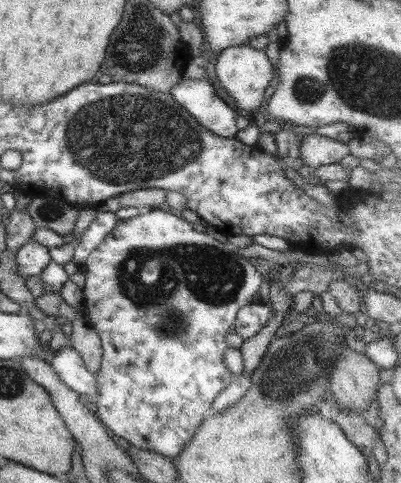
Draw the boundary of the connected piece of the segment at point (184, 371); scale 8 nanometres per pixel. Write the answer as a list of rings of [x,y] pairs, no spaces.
[[[159,208],[143,209],[136,216],[119,219],[103,242],[91,251],[79,268],[85,274],[84,287],[81,289],[81,305],[85,312],[85,319],[100,338],[102,348],[100,367],[94,374],[96,382],[95,415],[111,434],[127,440],[130,445],[139,450],[160,454],[173,462],[173,458],[177,458],[177,455],[197,432],[213,399],[233,379],[233,374],[227,370],[224,361],[224,352],[228,347],[225,344],[225,334],[230,331],[229,326],[234,324],[239,307],[255,302],[263,294],[265,286],[261,281],[261,275],[251,265],[250,260],[242,258],[237,253],[236,247],[231,243],[219,243],[205,232],[196,232],[191,227],[191,223]]]

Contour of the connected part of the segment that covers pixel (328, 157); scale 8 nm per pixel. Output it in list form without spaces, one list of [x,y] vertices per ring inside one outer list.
[[[311,133],[301,137],[298,153],[303,165],[314,170],[317,166],[338,163],[349,154],[349,147],[334,139]]]

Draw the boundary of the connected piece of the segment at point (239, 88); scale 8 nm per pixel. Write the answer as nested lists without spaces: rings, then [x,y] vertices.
[[[243,44],[219,52],[215,64],[215,75],[221,88],[235,102],[239,113],[247,114],[249,111],[259,110],[259,106],[264,100],[265,86],[269,84],[269,80],[273,77],[273,70],[267,56],[265,56],[265,52],[257,51]]]

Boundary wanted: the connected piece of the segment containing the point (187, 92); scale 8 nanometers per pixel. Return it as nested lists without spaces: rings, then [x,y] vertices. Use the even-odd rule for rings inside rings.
[[[181,78],[168,93],[177,105],[187,111],[205,130],[219,138],[234,138],[235,114],[223,100],[219,99],[213,87],[201,79]]]

